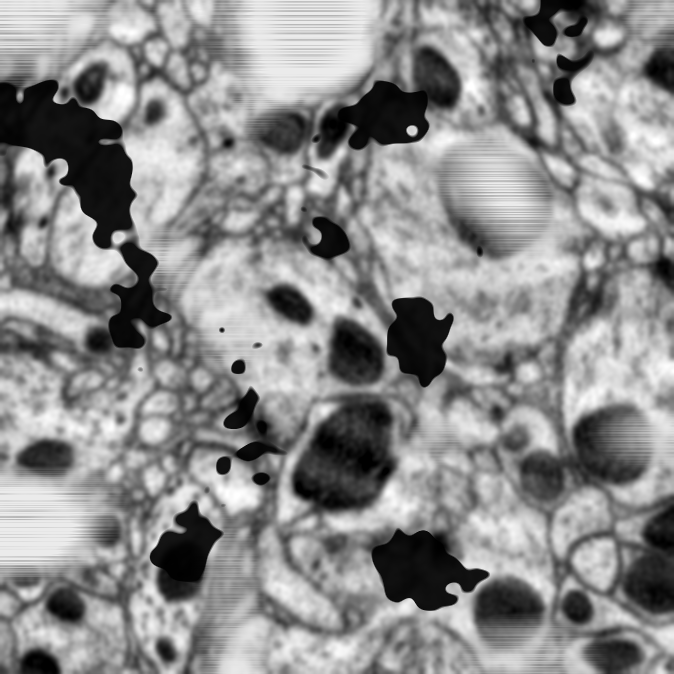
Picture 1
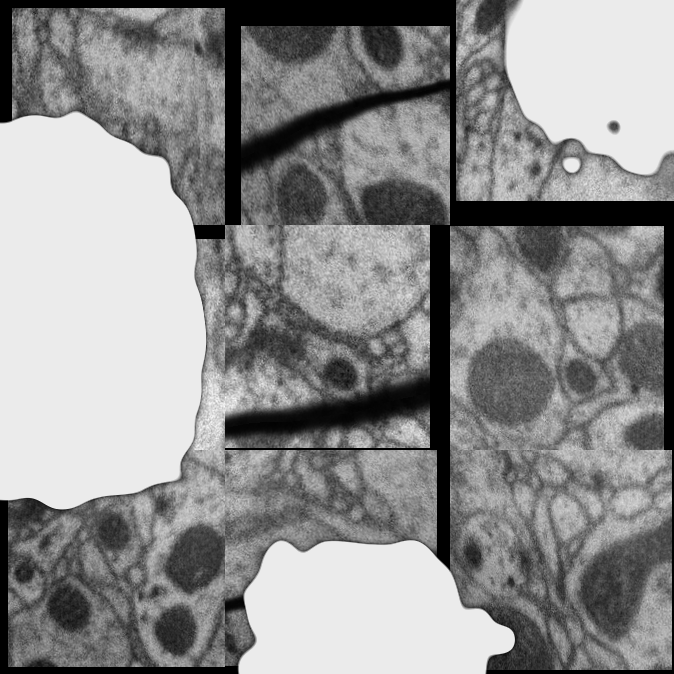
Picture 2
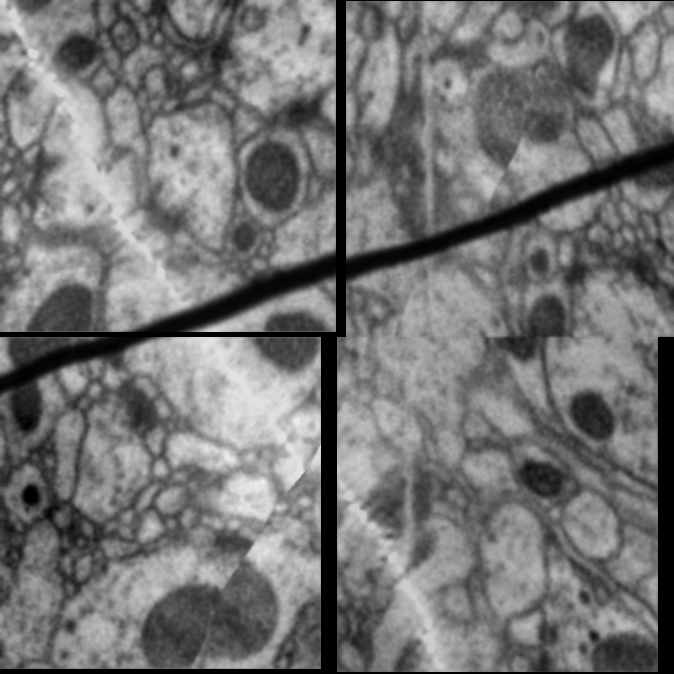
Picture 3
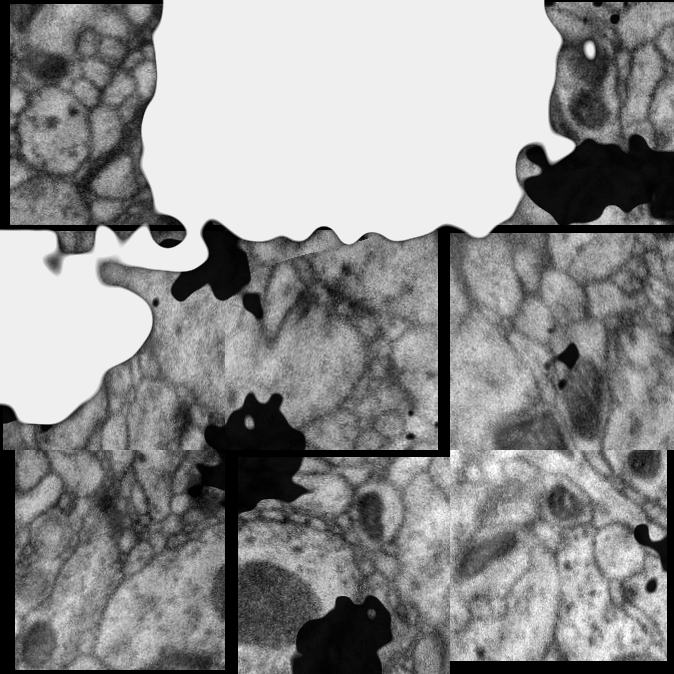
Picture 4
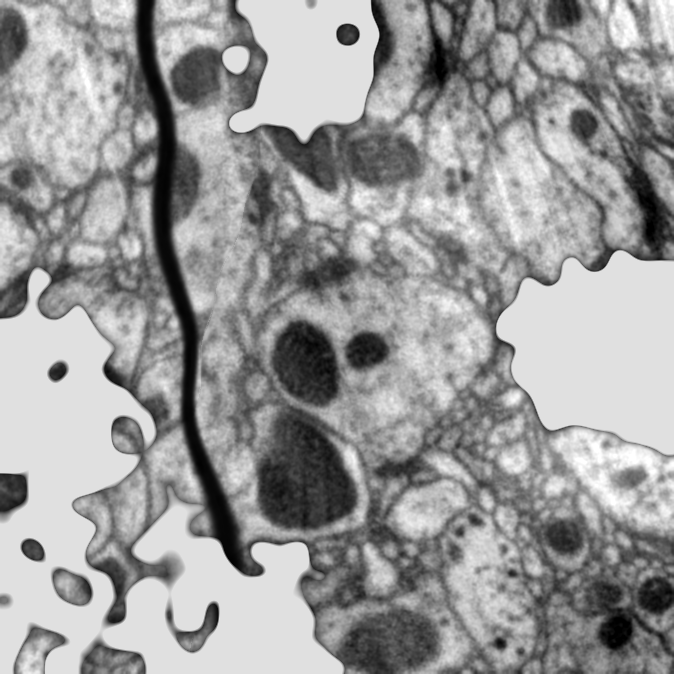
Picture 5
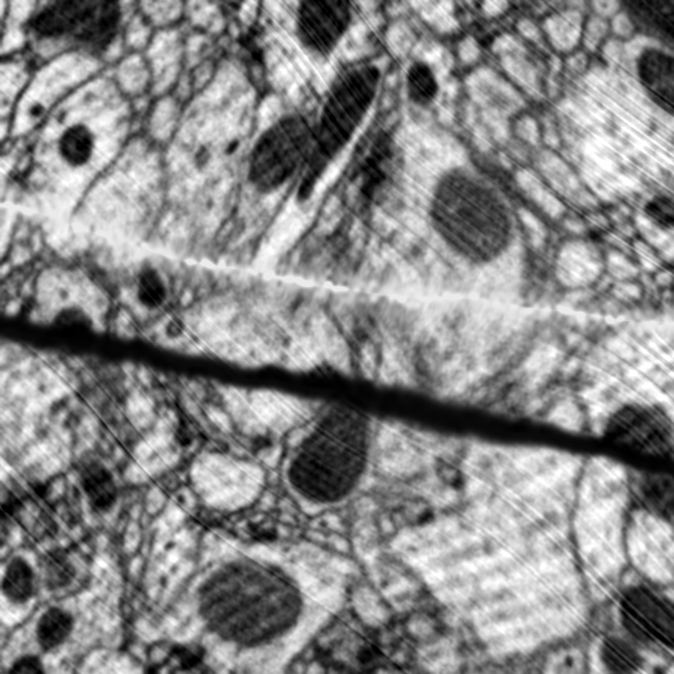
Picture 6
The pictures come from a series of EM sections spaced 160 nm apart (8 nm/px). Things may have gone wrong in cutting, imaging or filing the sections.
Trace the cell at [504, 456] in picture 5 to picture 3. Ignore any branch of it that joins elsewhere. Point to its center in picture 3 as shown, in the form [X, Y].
[66, 434]

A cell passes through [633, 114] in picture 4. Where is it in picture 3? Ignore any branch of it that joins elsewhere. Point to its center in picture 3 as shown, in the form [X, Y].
[645, 45]

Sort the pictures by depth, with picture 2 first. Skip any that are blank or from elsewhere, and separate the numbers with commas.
2, 1, 5, 6, 3, 4

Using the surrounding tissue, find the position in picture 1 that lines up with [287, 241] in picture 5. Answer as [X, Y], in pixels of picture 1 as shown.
[352, 232]

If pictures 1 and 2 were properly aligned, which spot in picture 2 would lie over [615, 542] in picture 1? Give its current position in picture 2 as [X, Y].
[609, 303]

